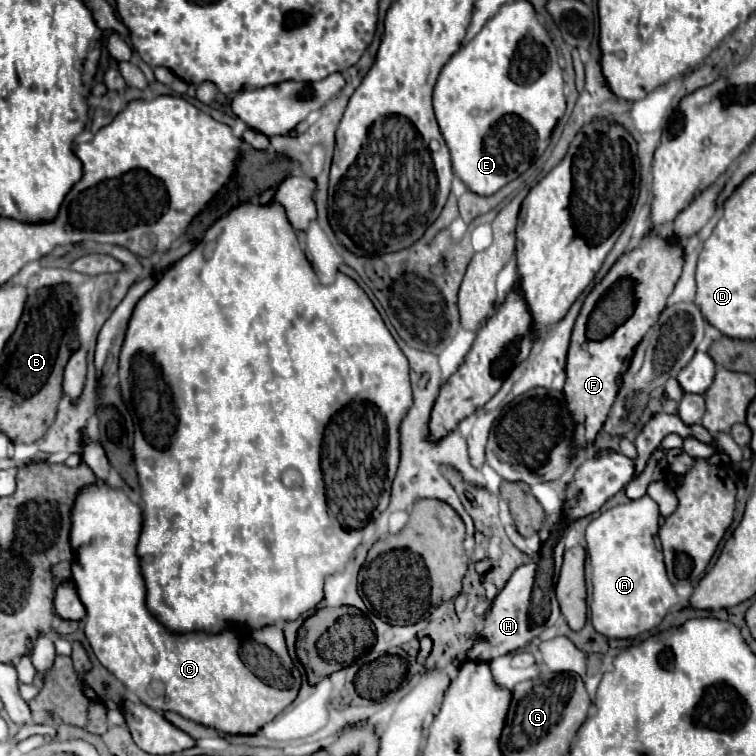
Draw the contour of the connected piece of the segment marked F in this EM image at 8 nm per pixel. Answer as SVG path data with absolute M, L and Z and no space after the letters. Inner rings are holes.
M648 234L642 238L640 246L634 248L630 254L624 254L618 258L618 262L610 268L610 272L602 278L600 284L592 288L592 292L586 296L584 306L576 318L574 330L572 330L572 342L568 350L568 364L566 364L566 386L564 386L564 398L566 408L572 414L574 422L574 442L576 446L590 446L602 428L610 406L616 398L616 392L622 384L622 374L628 370L630 358L640 344L642 336L648 332L648 328L656 322L660 312L666 306L666 298L670 296L676 280L680 278L684 264L682 248L670 246L664 240L660 240L658 234ZM620 280L632 282L632 298L634 298L634 312L632 316L620 324L610 336L604 340L590 340L586 336L586 324L588 316L596 308L598 300Z

